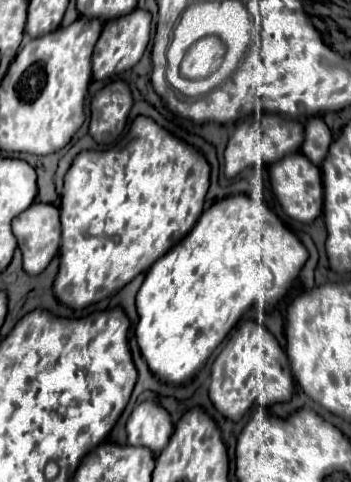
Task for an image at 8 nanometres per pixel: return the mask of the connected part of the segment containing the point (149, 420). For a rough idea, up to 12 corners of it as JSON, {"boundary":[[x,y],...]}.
{"boundary":[[139,403],[127,421],[127,443],[157,457],[173,435],[169,413]]}

